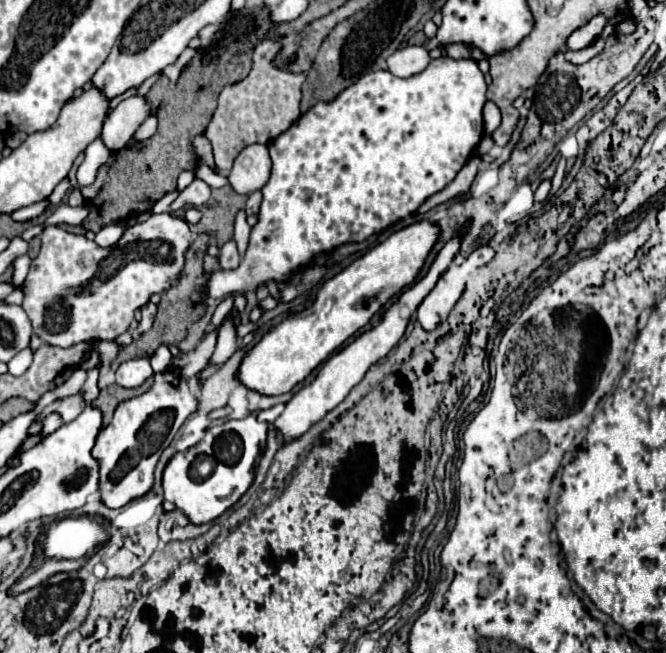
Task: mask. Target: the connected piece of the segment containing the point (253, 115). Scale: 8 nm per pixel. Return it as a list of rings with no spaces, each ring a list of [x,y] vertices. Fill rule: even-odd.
[[[277,39],[263,41],[253,51],[253,69],[247,79],[223,87],[219,95],[219,107],[205,131],[205,137],[213,145],[215,165],[221,171],[229,171],[241,149],[253,143],[269,143],[283,131],[287,131],[301,115],[301,85],[305,75],[291,75],[273,67],[273,57],[279,51]]]

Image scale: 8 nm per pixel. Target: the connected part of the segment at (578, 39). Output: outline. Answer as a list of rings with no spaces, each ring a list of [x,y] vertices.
[[[603,13],[595,15],[589,23],[585,23],[583,27],[575,29],[575,31],[569,35],[569,39],[567,39],[567,49],[579,51],[579,49],[589,47],[589,45],[595,41],[595,37],[601,35],[605,23],[607,23],[607,17],[605,17]]]

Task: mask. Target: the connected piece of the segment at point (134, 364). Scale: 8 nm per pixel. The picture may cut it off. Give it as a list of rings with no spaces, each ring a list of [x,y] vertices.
[[[131,359],[119,365],[117,369],[117,385],[131,389],[143,385],[153,375],[149,359]]]

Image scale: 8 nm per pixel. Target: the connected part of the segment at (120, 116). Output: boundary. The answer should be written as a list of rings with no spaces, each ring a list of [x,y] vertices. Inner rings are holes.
[[[143,97],[123,99],[103,125],[101,137],[111,151],[123,149],[133,137],[135,129],[149,117],[149,107]]]

